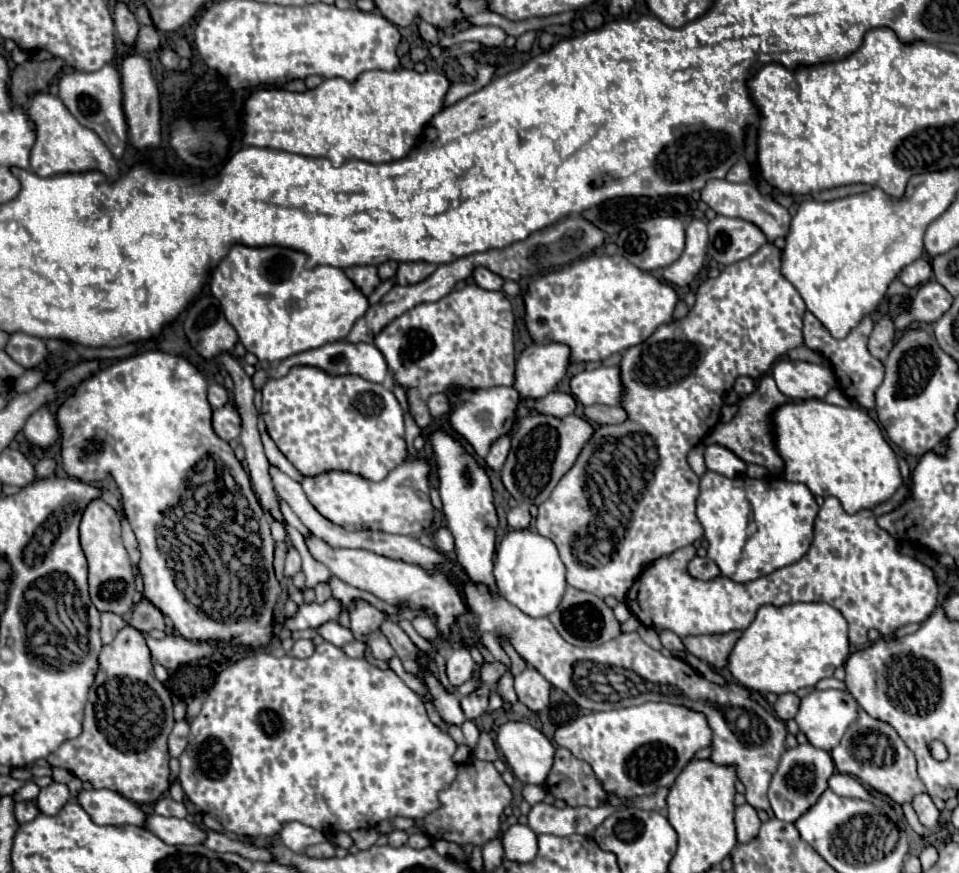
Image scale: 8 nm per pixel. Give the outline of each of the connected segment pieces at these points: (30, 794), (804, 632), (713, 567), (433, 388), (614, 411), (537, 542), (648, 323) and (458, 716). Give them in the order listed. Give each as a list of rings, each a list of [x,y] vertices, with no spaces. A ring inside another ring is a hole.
[[[26,781],[12,797],[16,797],[16,803],[18,801],[34,801],[40,793],[40,787],[34,783],[34,781]]]
[[[794,603],[772,607],[764,605],[758,609],[754,621],[748,629],[742,631],[742,637],[736,641],[734,651],[728,659],[728,669],[738,683],[758,693],[796,693],[802,687],[814,687],[820,679],[832,677],[838,667],[846,663],[850,655],[850,639],[848,639],[848,623],[842,613],[828,603]]]
[[[694,557],[688,563],[688,573],[696,579],[716,579],[720,575],[718,565],[708,557]]]
[[[470,283],[460,291],[452,291],[436,303],[420,303],[402,317],[394,319],[382,333],[374,339],[376,347],[386,357],[386,363],[394,375],[394,379],[406,389],[410,411],[416,423],[424,429],[432,421],[426,401],[434,393],[450,393],[450,391],[478,391],[492,389],[514,383],[514,315],[512,305],[502,291],[486,291],[478,285]]]
[[[590,405],[584,409],[586,417],[594,425],[618,425],[628,419],[622,407],[606,407],[606,405]]]
[[[508,531],[498,545],[494,563],[494,577],[498,589],[506,601],[516,605],[522,613],[530,617],[546,617],[556,609],[556,605],[560,605],[566,589],[564,575],[566,569],[558,557],[556,545],[536,531]]]
[[[592,253],[562,269],[543,273],[530,283],[528,291],[524,293],[524,323],[534,343],[568,345],[570,363],[604,361],[614,353],[622,353],[628,347],[646,341],[660,325],[672,321],[676,301],[678,295],[670,285],[636,269],[626,257]]]
[[[430,671],[424,673],[424,679],[426,679],[426,685],[428,685],[430,693],[434,695],[436,711],[438,711],[438,715],[444,719],[444,723],[462,727],[462,723],[466,721],[466,717],[464,717],[464,713],[462,713],[462,709],[460,709],[460,701],[458,701],[458,697],[446,693],[446,691],[442,689],[440,681],[438,681]]]

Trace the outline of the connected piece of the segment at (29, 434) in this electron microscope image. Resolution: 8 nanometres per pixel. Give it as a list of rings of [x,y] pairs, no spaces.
[[[44,405],[44,409],[38,409],[28,417],[22,433],[30,441],[32,447],[50,447],[58,439],[58,427],[56,419],[50,413],[50,409]]]

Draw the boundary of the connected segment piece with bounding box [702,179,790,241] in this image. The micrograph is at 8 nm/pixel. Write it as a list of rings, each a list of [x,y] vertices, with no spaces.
[[[726,179],[708,181],[708,185],[702,189],[702,201],[708,207],[712,207],[718,215],[742,217],[742,219],[758,225],[764,231],[764,235],[768,237],[768,241],[774,241],[776,237],[784,237],[788,233],[788,227],[790,227],[790,213],[788,213],[788,209],[784,209],[776,201],[766,199],[764,195],[760,195],[756,185],[752,185],[752,183],[730,183]]]

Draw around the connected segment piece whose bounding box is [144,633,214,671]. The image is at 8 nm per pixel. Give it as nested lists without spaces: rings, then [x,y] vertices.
[[[144,633],[144,637],[152,653],[152,659],[168,671],[178,669],[186,661],[208,657],[214,653],[214,647],[210,643],[192,643],[180,635],[166,635],[164,639],[152,639]]]

